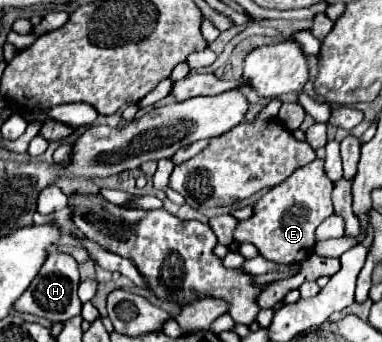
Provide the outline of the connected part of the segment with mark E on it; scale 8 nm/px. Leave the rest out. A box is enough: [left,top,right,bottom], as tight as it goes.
[234,160,334,264]

